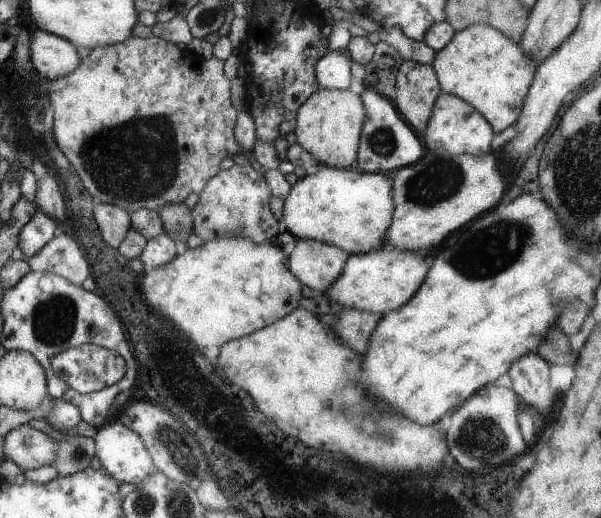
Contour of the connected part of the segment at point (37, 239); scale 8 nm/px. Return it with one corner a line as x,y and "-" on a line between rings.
37,209
35,215
24,227
24,231
21,232
20,248
28,256
28,259
55,237
53,233
57,226
59,226
57,220

